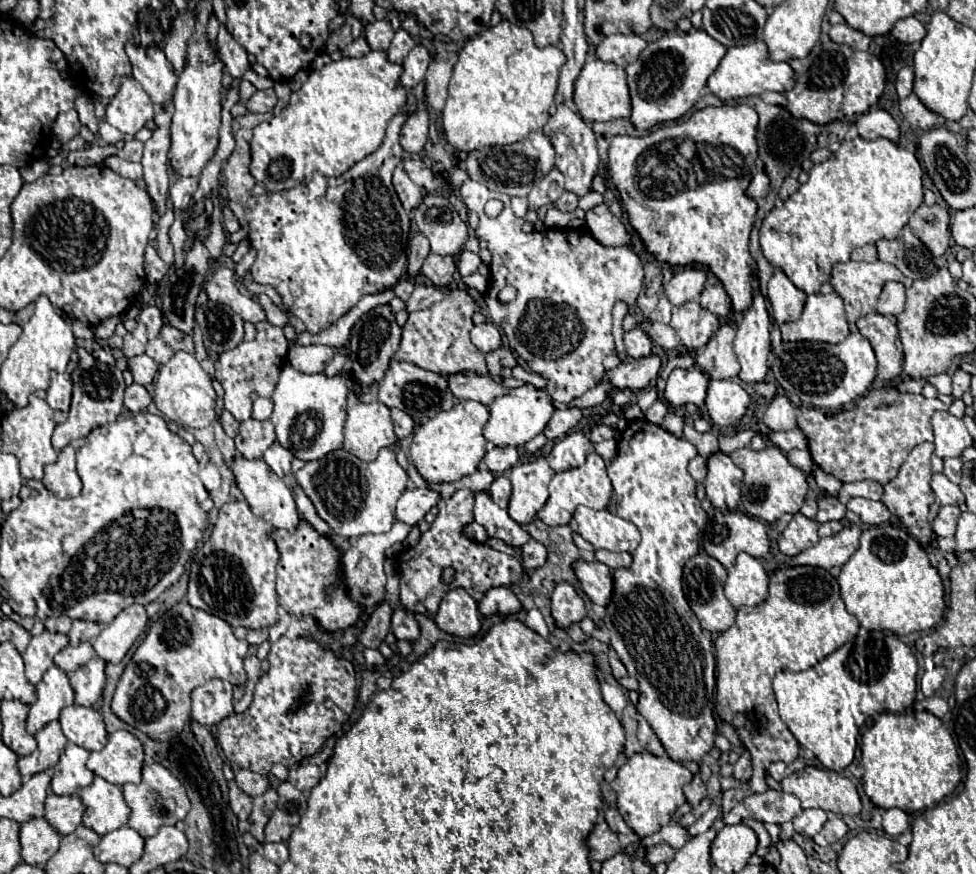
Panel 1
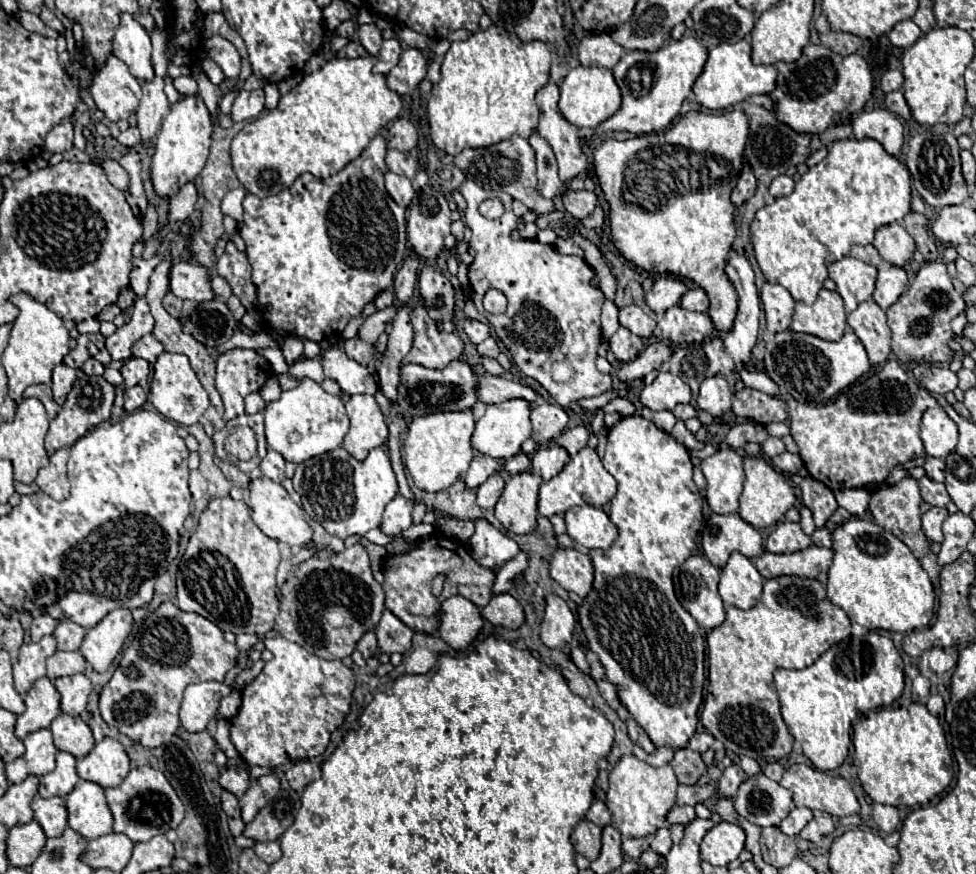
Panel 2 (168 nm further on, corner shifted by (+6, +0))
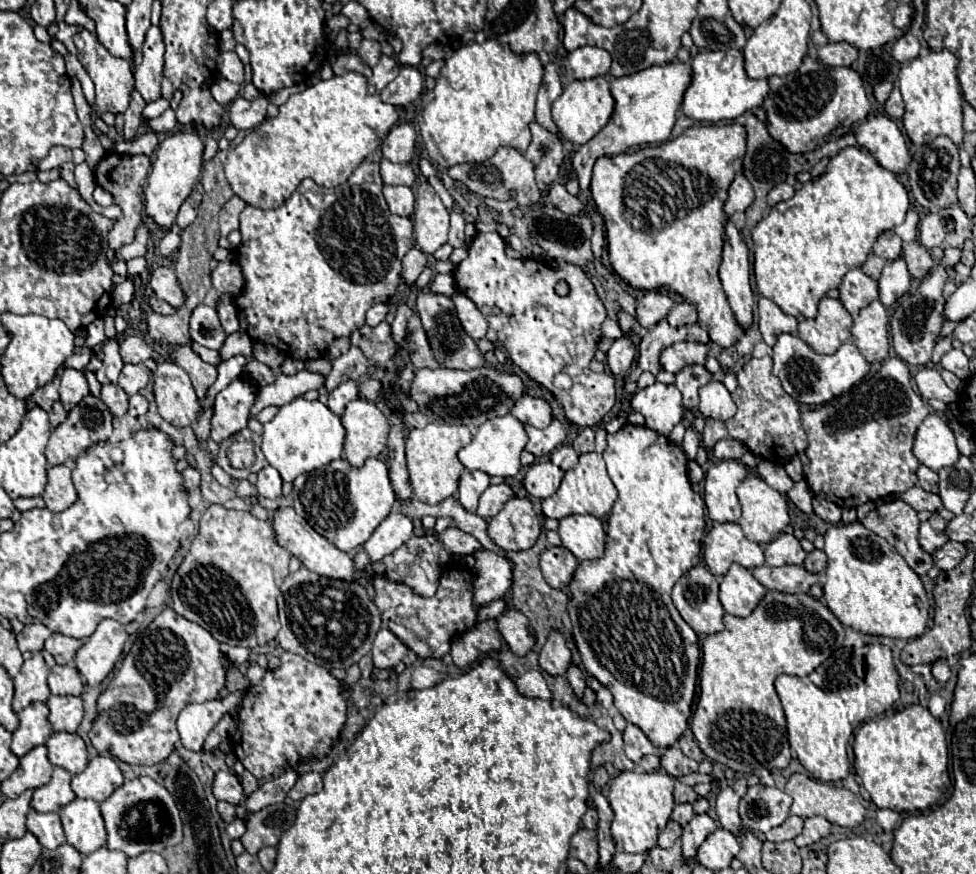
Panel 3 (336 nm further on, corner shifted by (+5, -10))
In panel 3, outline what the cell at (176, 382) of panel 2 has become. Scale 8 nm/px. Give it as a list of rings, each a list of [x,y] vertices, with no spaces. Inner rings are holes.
[[[172,361],[154,371],[154,397],[160,417],[174,427],[190,427],[202,409],[188,373]]]

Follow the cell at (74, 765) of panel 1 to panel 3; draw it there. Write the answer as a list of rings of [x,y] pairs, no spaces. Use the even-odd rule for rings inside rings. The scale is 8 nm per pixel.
[[[56,767],[52,781],[48,785],[34,789],[34,797],[32,797],[30,805],[40,813],[60,811],[66,803],[76,799],[74,791],[70,787],[70,781],[72,781],[72,773],[62,767]]]

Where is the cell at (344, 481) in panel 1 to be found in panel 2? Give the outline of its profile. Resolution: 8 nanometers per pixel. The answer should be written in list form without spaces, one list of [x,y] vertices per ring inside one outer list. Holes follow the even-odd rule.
[[[339,447],[299,463],[293,475],[293,489],[301,495],[303,509],[315,523],[323,525],[327,533],[347,539],[349,535],[365,535],[381,525],[385,505],[397,495],[397,481],[381,447],[371,449],[365,461],[353,459]]]

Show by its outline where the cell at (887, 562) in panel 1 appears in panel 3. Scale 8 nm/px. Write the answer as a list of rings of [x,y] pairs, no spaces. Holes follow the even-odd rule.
[[[856,521],[830,527],[824,541],[824,553],[828,555],[824,599],[842,625],[866,635],[884,635],[894,639],[916,639],[924,633],[930,615],[926,589],[920,577],[886,539]]]

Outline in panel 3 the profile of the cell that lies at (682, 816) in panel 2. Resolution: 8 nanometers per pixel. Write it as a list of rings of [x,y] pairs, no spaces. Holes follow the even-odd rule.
[[[684,803],[684,805],[676,805],[674,811],[672,811],[672,821],[680,823],[682,827],[688,825],[692,817],[694,817],[694,811],[692,811],[692,805],[688,805],[688,803]]]

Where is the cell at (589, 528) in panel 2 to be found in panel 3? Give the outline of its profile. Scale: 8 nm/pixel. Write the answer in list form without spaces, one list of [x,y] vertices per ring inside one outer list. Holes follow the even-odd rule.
[[[570,515],[560,521],[558,535],[562,545],[574,553],[578,561],[600,559],[606,549],[606,533],[602,521],[594,515]]]

